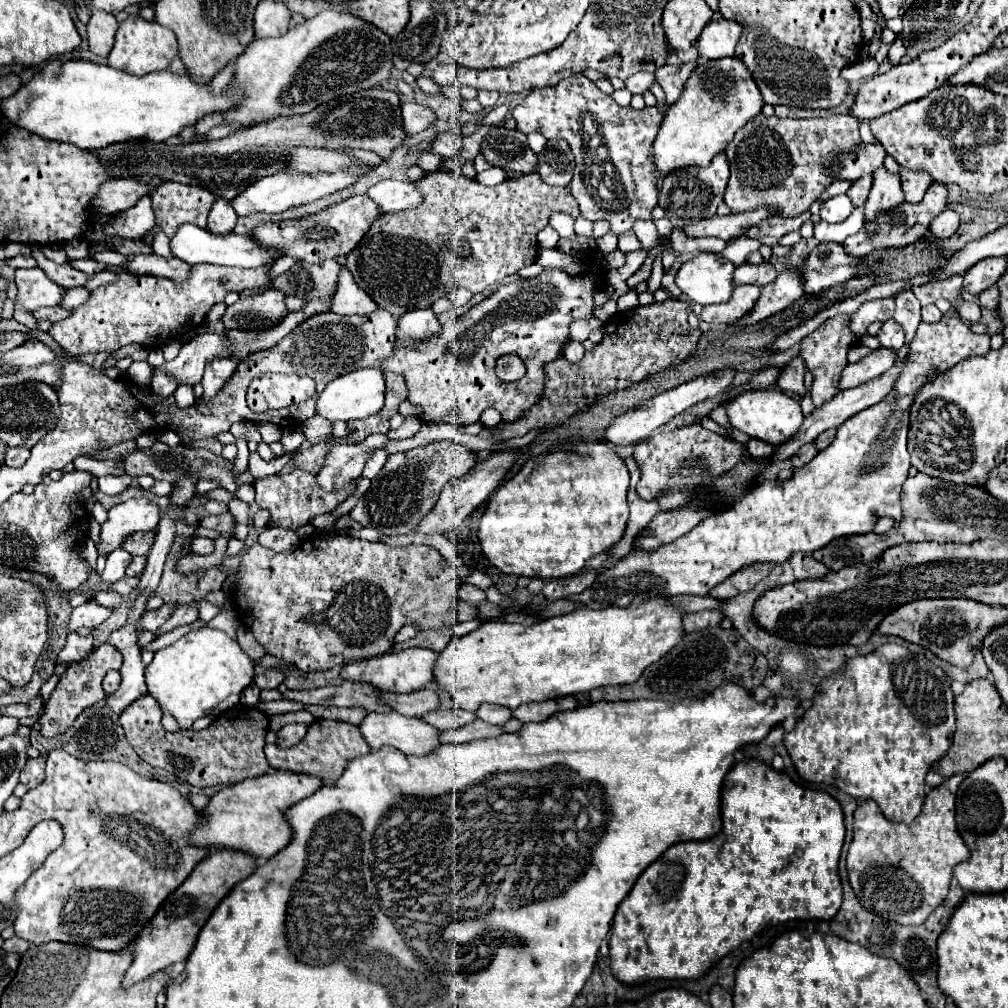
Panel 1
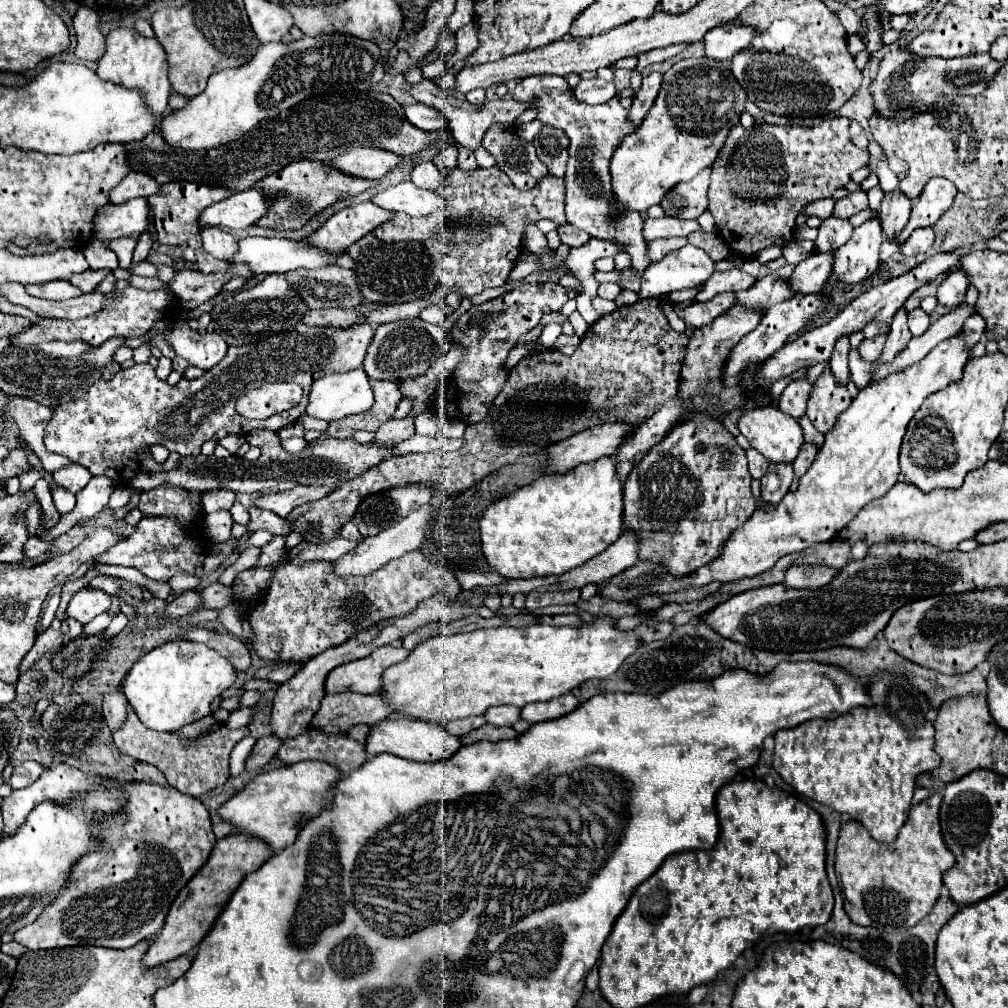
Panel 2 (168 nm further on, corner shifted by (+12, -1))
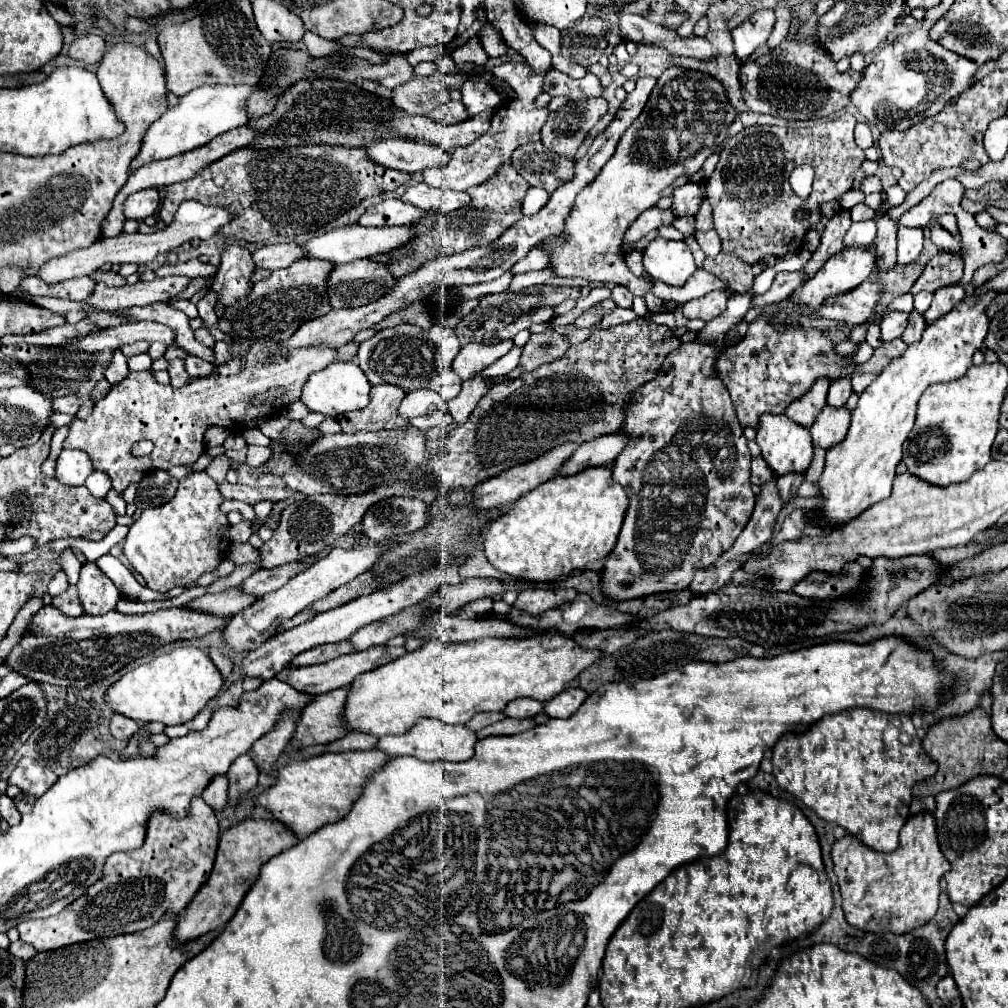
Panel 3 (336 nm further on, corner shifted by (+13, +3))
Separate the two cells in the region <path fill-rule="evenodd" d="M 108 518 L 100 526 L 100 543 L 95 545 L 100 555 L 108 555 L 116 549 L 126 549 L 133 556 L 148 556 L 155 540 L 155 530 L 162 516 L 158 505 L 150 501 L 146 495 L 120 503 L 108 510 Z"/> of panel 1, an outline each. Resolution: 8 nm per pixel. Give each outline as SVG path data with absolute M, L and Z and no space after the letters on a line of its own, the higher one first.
M143 495L111 507L107 515L108 518L100 526L100 543L95 545L100 555L108 555L111 551L121 548L124 542L127 542L128 538L131 538L137 532L155 532L162 512L158 505L150 501L146 495Z
M153 531L137 532L131 538L128 538L127 542L124 542L121 549L128 550L129 553L133 553L133 556L148 556L155 537L156 535Z

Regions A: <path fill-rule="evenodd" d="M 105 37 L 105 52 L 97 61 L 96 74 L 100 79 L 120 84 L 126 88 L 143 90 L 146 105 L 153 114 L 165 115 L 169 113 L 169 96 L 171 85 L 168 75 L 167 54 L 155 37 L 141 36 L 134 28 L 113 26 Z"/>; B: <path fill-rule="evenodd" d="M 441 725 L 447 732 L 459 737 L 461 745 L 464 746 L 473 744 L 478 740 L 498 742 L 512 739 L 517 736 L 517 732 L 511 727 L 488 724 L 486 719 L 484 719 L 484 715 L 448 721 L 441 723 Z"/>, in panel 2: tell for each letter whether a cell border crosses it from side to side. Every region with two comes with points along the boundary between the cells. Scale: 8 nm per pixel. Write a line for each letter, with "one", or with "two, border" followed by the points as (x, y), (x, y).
A: one
B: two, border (486, 723), (467, 731), (459, 737)

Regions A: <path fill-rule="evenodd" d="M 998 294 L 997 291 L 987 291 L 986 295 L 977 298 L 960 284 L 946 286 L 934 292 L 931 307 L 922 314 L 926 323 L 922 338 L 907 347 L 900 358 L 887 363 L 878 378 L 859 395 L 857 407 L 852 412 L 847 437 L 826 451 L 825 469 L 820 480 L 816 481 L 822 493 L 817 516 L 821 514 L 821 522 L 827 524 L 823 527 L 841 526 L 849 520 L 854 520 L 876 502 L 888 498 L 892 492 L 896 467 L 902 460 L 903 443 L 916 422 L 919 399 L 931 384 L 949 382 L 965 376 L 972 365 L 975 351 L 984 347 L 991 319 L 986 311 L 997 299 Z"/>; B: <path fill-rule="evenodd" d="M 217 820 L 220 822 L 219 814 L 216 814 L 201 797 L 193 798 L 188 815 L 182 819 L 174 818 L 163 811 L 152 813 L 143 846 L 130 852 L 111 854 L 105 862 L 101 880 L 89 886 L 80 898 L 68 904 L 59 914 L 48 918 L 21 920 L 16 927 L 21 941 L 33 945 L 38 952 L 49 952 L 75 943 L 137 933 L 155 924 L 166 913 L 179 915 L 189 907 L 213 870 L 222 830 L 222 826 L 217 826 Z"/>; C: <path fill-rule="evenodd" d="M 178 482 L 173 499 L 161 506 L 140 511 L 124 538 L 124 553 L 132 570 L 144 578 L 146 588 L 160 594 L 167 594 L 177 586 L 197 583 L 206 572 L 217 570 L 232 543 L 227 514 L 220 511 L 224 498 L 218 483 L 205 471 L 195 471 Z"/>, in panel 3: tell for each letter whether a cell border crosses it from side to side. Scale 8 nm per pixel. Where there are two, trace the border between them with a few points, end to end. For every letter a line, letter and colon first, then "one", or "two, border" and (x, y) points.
A: two, border (968, 293), (945, 315), (942, 315), (926, 326)
B: one
C: one

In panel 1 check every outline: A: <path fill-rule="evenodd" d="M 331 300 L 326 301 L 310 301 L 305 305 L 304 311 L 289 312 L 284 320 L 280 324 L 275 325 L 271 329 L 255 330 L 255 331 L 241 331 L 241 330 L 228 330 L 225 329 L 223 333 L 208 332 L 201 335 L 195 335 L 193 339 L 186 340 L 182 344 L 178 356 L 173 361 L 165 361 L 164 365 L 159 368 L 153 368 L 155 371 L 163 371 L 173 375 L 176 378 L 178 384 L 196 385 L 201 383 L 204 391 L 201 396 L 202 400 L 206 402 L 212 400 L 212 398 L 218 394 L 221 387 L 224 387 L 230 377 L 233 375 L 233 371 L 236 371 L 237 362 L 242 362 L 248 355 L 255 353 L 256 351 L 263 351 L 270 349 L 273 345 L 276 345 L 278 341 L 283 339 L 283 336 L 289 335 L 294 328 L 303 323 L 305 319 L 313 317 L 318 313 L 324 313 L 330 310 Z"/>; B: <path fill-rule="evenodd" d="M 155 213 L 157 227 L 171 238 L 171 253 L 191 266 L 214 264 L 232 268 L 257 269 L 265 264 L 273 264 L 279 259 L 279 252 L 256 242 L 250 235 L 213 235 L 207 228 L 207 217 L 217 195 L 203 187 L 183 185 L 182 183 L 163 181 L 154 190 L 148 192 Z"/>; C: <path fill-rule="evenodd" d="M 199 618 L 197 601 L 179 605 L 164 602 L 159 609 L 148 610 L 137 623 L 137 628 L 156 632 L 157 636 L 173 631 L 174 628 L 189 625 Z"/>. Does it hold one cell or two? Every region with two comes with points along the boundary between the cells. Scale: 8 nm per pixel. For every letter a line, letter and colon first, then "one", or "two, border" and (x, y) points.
A: two, border (237, 361), (231, 355), (212, 358), (205, 365), (201, 382)
B: two, border (207, 228), (185, 223), (170, 237)
C: two, border (177, 604), (168, 618), (156, 632)

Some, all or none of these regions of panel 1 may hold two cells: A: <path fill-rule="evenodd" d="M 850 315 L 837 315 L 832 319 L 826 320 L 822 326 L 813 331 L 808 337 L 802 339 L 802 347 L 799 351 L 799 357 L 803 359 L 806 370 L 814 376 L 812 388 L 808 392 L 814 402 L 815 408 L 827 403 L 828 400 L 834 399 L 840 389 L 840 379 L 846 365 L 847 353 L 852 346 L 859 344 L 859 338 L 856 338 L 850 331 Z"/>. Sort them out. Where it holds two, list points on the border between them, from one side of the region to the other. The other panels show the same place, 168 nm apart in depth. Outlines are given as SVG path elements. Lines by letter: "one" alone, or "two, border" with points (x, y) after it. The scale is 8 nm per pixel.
A: one

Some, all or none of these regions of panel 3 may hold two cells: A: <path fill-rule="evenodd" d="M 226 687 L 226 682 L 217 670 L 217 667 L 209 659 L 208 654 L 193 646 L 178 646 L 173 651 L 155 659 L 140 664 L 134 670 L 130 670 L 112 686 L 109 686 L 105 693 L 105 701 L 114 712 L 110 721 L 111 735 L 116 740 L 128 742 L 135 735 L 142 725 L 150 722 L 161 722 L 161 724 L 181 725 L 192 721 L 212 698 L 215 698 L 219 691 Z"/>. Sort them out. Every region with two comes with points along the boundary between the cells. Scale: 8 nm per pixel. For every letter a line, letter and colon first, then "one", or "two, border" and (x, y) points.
A: two, border (114, 713), (121, 713), (134, 719), (140, 726)

